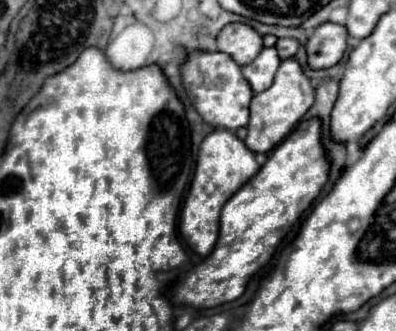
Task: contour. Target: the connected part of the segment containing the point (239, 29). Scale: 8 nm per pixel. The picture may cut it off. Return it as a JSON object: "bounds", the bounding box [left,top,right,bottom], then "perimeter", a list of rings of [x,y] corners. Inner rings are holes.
{"bounds":[217,24,263,66],"perimeter":[[[229,24],[217,34],[217,50],[229,54],[239,66],[251,64],[263,48],[263,38],[247,24]]]}

